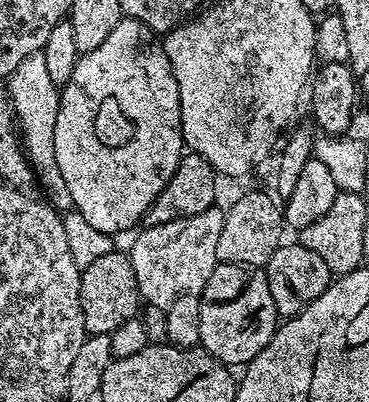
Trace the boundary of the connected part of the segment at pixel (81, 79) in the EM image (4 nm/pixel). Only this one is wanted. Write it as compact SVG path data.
M121 18L118 26L110 30L106 42L95 50L83 53L74 66L74 74L70 74L70 82L66 82L60 89L60 105L58 118L54 125L54 155L58 167L62 172L62 179L73 199L73 206L77 213L96 232L124 232L127 228L135 229L144 219L144 213L158 198L158 194L170 182L174 170L178 170L180 157L185 155L186 145L182 134L182 114L180 113L180 99L178 98L178 82L174 82L174 70L170 70L170 62L164 53L163 43L158 39L157 33L151 32L145 24L137 20Z

